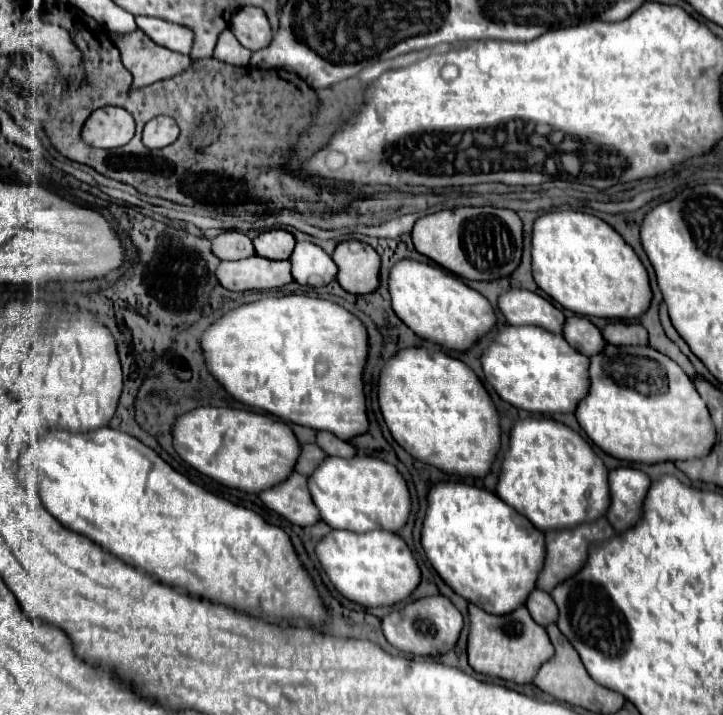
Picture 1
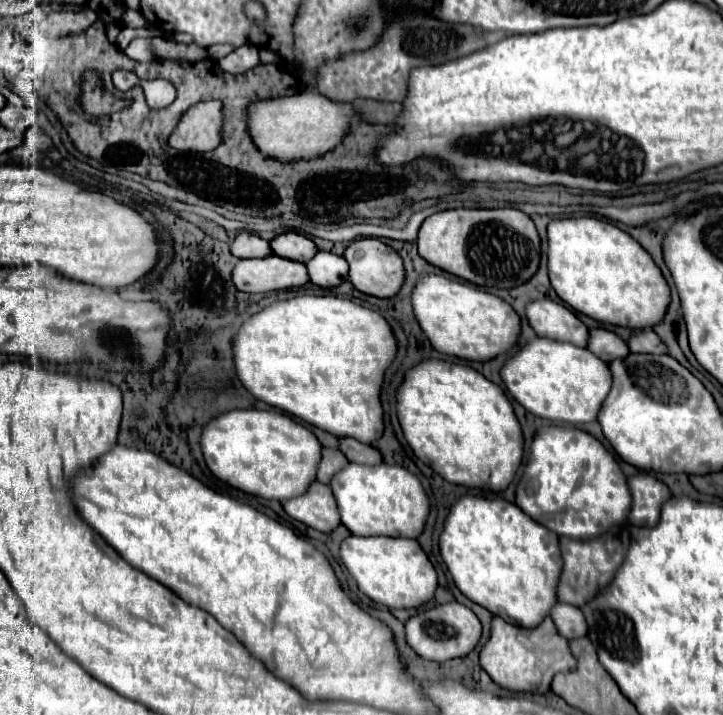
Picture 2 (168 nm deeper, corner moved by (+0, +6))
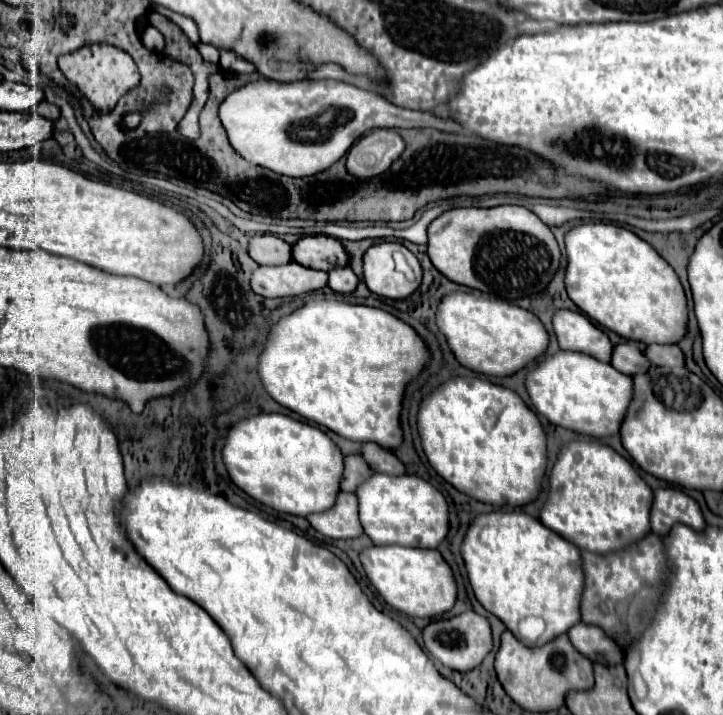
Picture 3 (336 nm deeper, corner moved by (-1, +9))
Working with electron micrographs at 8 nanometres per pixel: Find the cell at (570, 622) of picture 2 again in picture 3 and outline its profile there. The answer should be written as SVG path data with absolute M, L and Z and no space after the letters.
M578 622L568 630L568 638L578 652L582 652L594 662L622 664L622 652L614 644L614 640L598 626Z

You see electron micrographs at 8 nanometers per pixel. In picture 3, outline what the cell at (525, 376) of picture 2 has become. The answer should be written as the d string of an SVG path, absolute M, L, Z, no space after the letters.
M558 350L556 354L542 354L538 358L536 366L532 370L528 370L524 386L526 386L530 402L538 414L546 416L552 424L558 424L562 428L570 428L574 432L588 434L594 438L618 434L620 422L628 408L628 400L632 398L632 378L630 376L618 372L608 362L600 362L588 354L570 352L570 350Z

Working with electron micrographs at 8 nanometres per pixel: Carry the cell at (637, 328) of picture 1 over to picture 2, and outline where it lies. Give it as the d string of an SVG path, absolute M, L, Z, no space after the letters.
M643 329L637 335L633 335L627 341L631 353L653 353L653 355L661 355L667 353L667 347L663 345L663 341L659 339L659 335L653 329Z

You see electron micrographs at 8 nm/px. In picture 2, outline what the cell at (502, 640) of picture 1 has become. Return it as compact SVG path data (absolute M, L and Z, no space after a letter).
M499 617L493 619L491 639L481 651L481 667L503 689L515 693L547 693L557 673L569 673L577 667L575 657L569 651L569 641L557 633L551 617L547 617L537 629L523 629L511 625Z

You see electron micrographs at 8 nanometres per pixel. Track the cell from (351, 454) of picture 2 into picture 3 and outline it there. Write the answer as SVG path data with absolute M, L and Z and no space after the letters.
M366 442L362 444L362 450L360 450L362 458L366 458L368 466L374 470L374 472L384 472L384 474L404 474L404 466L402 462L386 448L378 446L378 444L372 444L372 442Z

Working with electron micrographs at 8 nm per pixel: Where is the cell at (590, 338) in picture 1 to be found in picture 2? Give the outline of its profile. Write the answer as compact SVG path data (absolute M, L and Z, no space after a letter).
M591 329L591 337L589 337L589 347L587 349L591 353L595 353L605 363L615 361L617 357L625 359L629 355L627 343L619 335L611 333L607 329Z

